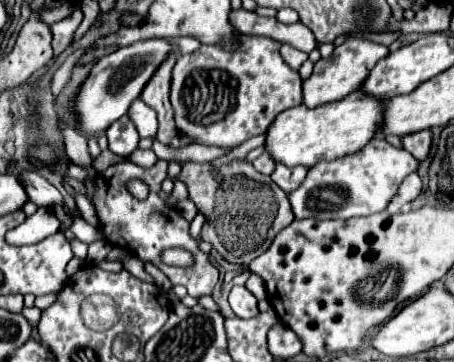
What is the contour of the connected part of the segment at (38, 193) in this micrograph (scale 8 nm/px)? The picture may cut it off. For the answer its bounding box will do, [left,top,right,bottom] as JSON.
[21,171,65,207]

